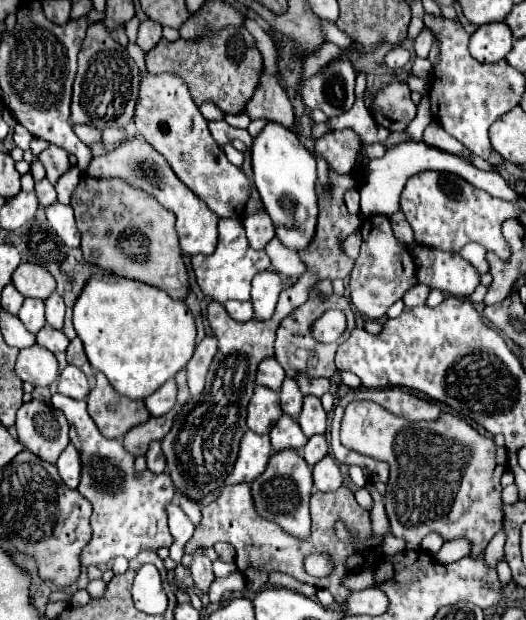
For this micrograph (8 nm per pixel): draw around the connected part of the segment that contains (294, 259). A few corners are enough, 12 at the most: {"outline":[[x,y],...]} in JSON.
{"outline":[[277,237],[265,247],[277,273],[299,277],[305,263]]}

